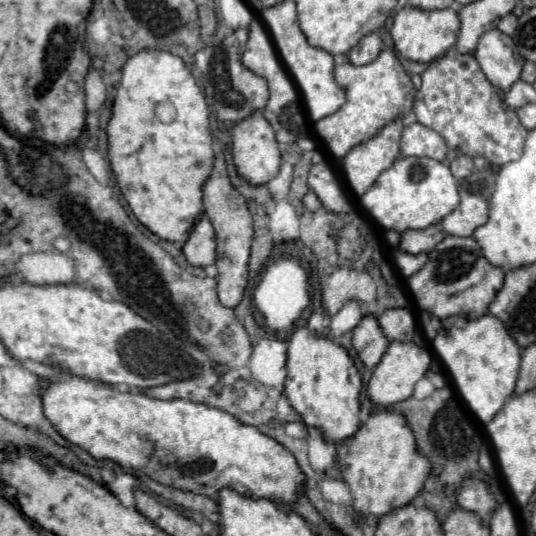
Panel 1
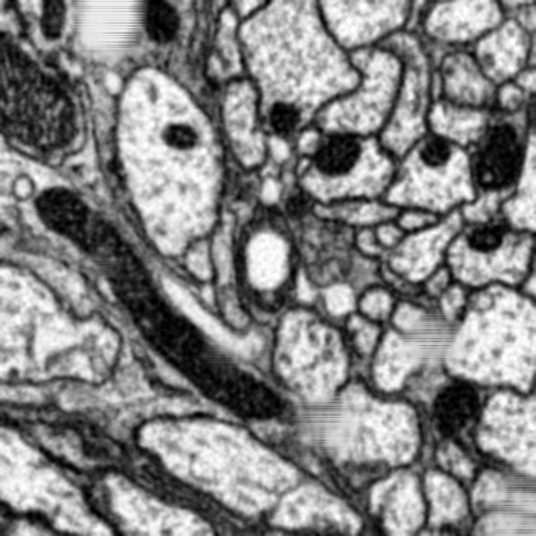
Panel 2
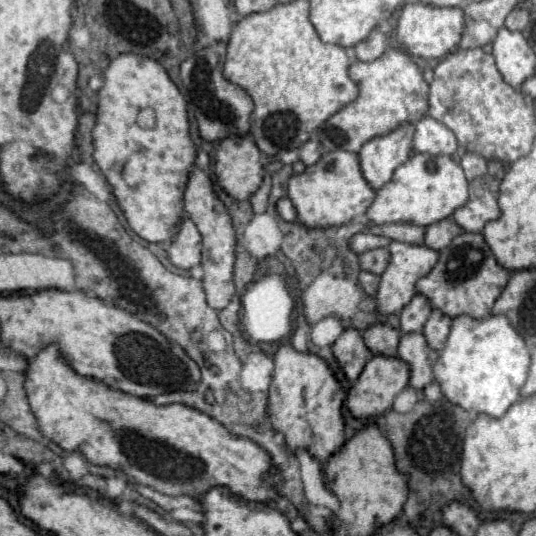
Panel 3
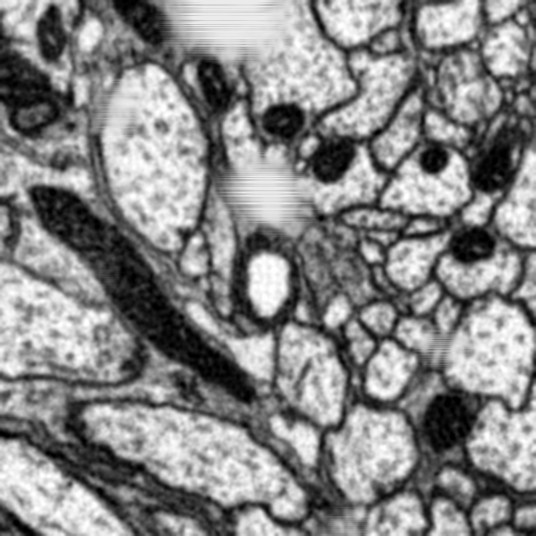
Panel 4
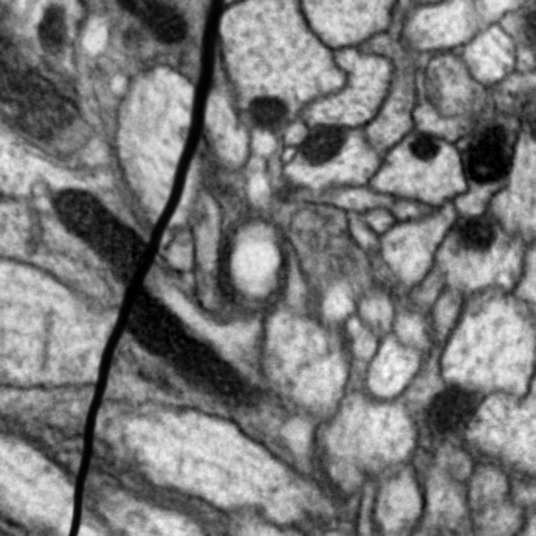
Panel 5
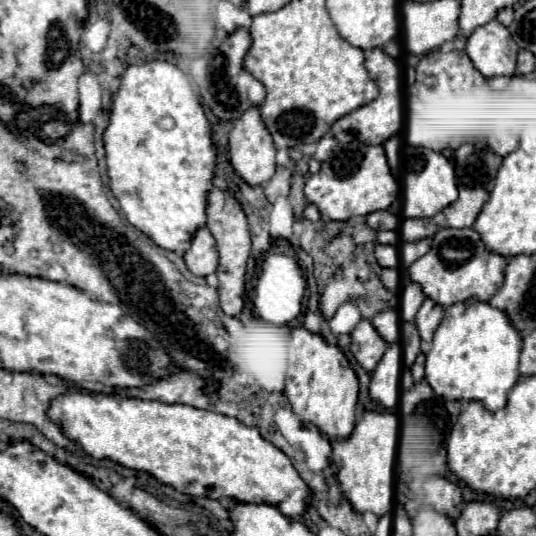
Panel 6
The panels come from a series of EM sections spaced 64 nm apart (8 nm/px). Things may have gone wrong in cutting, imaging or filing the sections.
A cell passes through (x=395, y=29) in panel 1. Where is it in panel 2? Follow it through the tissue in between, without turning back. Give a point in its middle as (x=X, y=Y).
(x=460, y=20)

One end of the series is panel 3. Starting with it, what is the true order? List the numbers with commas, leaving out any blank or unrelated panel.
3, 1, 6, 4, 5, 2

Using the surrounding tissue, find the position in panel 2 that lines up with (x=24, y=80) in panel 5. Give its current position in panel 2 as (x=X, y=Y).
(x=22, y=75)

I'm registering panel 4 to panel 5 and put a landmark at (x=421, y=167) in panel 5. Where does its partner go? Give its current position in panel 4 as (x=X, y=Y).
(x=431, y=178)

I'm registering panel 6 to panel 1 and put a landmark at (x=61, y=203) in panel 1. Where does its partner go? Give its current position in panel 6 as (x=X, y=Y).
(x=56, y=208)

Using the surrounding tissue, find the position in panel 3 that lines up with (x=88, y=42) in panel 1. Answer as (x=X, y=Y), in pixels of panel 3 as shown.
(x=74, y=49)

